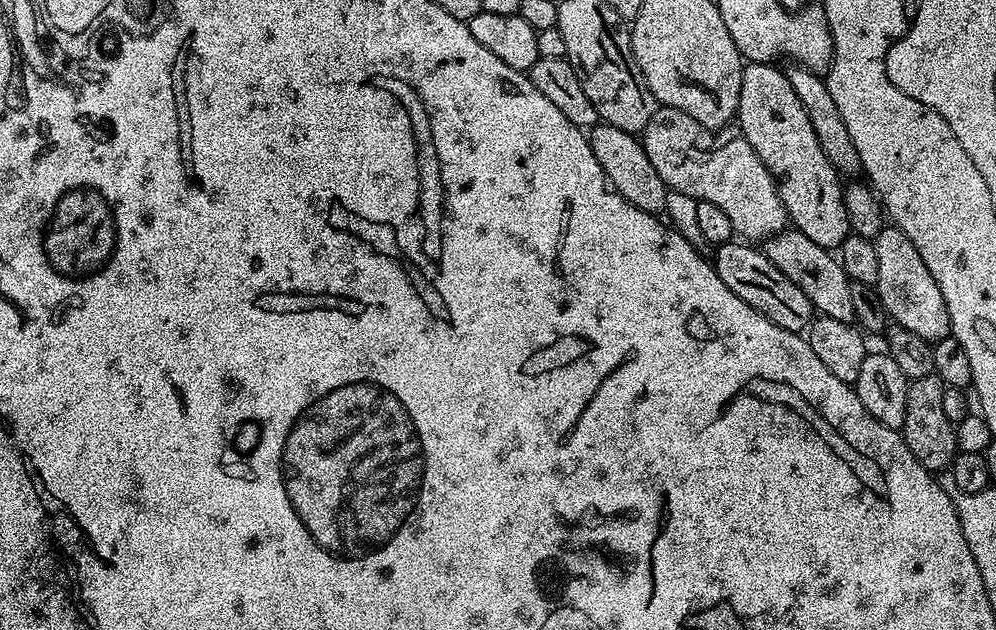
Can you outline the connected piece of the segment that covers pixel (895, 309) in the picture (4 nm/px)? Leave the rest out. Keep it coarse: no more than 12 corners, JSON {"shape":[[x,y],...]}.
{"shape":[[901,228],[874,243],[887,315],[919,338],[952,331],[946,298]]}

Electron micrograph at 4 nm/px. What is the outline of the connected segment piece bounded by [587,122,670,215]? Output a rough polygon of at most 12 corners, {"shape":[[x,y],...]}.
{"shape":[[600,122],[587,133],[615,192],[643,212],[670,189],[633,133]]}

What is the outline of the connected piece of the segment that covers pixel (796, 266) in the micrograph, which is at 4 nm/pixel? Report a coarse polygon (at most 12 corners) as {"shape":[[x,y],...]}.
{"shape":[[786,230],[762,251],[819,315],[855,321],[852,281],[829,249]]}

